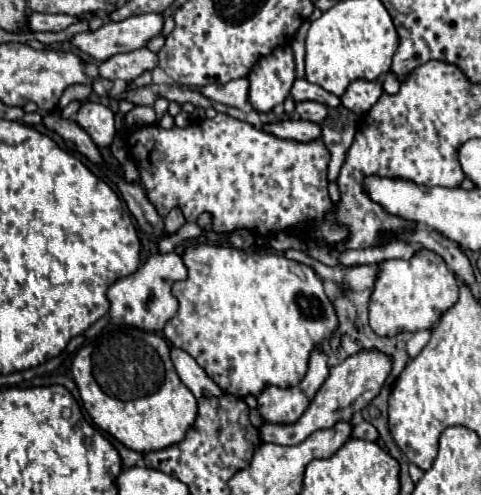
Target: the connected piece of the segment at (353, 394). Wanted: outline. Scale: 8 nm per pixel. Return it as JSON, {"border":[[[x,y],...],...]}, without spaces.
{"border":[[[367,348],[367,350],[359,350],[353,356],[347,356],[343,362],[339,362],[337,366],[333,366],[329,370],[327,380],[323,382],[323,386],[319,388],[319,392],[315,394],[311,406],[305,410],[305,414],[295,422],[295,424],[269,424],[265,422],[259,428],[261,440],[263,442],[273,442],[273,444],[283,444],[283,446],[291,446],[291,444],[299,444],[303,442],[309,434],[313,434],[315,430],[323,430],[323,428],[331,428],[333,424],[337,424],[339,420],[349,422],[353,418],[355,412],[359,412],[361,408],[365,408],[373,396],[377,396],[377,392],[383,388],[385,378],[391,372],[391,360],[389,356],[385,356],[383,352],[377,352],[377,348]]]}

